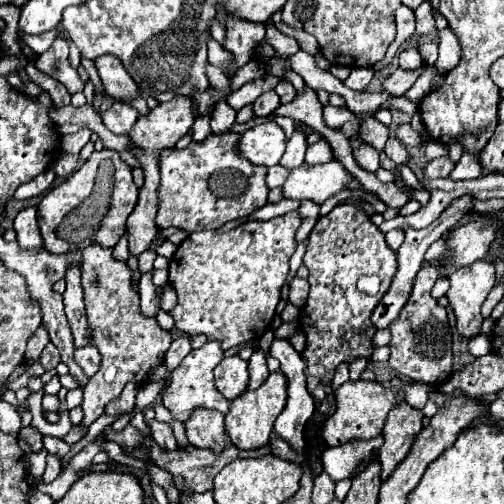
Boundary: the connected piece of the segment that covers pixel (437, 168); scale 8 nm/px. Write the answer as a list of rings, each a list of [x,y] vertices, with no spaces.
[[[442,156],[442,158],[436,158],[436,160],[430,160],[424,168],[424,174],[428,180],[432,178],[444,178],[448,176],[450,172],[454,170],[454,162],[448,158],[448,156]]]

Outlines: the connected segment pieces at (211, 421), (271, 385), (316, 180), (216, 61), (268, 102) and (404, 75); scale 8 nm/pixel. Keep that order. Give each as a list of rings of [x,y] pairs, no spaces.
[[[196,408],[186,424],[186,438],[194,448],[222,452],[228,446],[224,434],[224,416],[220,412]]]
[[[274,372],[260,388],[246,390],[242,396],[230,402],[230,412],[226,414],[226,434],[230,442],[236,448],[244,448],[244,450],[266,446],[274,430],[274,420],[284,410],[284,406],[286,406],[286,380],[282,372]]]
[[[336,160],[322,166],[310,166],[304,162],[290,172],[282,186],[282,198],[312,200],[322,204],[332,194],[344,190],[346,182],[350,182],[350,174]]]
[[[208,40],[208,60],[214,66],[220,66],[224,72],[228,72],[228,66],[232,66],[232,56],[230,52],[226,52],[216,40]]]
[[[268,90],[268,92],[264,92],[262,96],[258,96],[258,98],[254,100],[252,110],[254,110],[254,116],[266,118],[266,116],[270,116],[278,106],[280,106],[278,94],[276,94],[274,90]]]
[[[420,66],[420,68],[416,68],[416,70],[402,70],[402,68],[398,68],[398,70],[384,82],[384,90],[390,92],[390,94],[404,94],[404,92],[416,82],[416,78],[424,72],[424,68],[426,68],[426,66]]]

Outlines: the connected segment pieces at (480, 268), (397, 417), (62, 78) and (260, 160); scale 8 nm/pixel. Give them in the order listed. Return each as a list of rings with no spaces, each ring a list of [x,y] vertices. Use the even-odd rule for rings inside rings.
[[[488,260],[474,262],[470,266],[458,268],[448,276],[450,290],[446,298],[456,316],[456,330],[460,336],[472,338],[482,324],[480,306],[484,304],[488,292],[494,288],[496,274],[494,264]]]
[[[400,402],[390,414],[384,426],[384,446],[380,448],[378,462],[380,462],[380,478],[386,480],[396,466],[408,456],[414,438],[422,430],[422,412],[408,406],[408,402]]]
[[[56,38],[54,44],[50,46],[50,50],[46,50],[44,54],[40,54],[36,58],[36,68],[40,72],[56,78],[60,84],[64,84],[70,94],[84,90],[82,78],[68,62],[68,42],[64,38]]]
[[[266,120],[252,132],[240,134],[238,142],[240,156],[256,166],[278,164],[278,160],[284,154],[284,148],[286,148],[284,130],[274,120]]]

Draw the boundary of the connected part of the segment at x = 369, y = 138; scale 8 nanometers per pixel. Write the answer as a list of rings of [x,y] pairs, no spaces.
[[[362,122],[360,138],[381,152],[388,139],[388,127],[380,124],[380,122]]]

